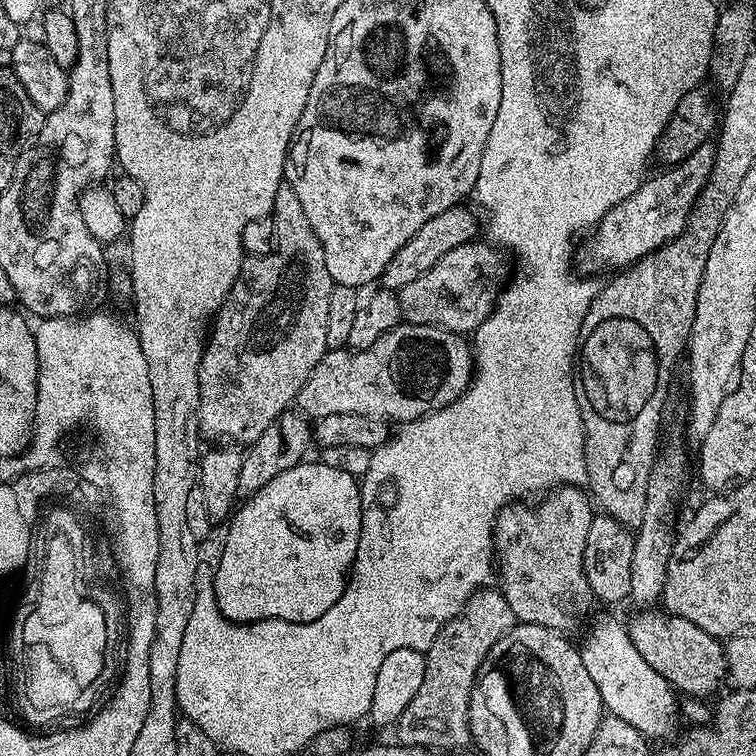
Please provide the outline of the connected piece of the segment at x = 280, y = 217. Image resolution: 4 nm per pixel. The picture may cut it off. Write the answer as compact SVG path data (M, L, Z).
M287 182L281 183L278 194L274 194L274 202L276 203L274 209L276 247L265 256L249 255L240 265L238 278L234 282L234 286L230 286L230 294L226 294L220 311L211 321L210 331L206 337L202 362L198 370L198 386L200 387L200 411L198 415L201 437L205 441L212 440L208 442L235 442L240 446L253 444L258 438L258 434L262 434L266 430L266 426L270 426L281 414L289 411L296 395L302 390L306 378L310 378L314 366L318 366L321 358L330 351L326 342L326 318L330 307L330 290L333 282L326 270L326 258L322 254L322 242L318 242L318 234L314 234L314 230L310 230L310 221L306 218L306 213L302 211L302 202L298 202L298 194L294 194L294 190Z

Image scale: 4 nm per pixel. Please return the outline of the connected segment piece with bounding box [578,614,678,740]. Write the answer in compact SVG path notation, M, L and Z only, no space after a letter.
M600 614L587 625L587 632L579 643L582 662L598 687L605 709L622 718L647 739L670 735L676 724L675 688L639 654L629 636L627 625L610 614Z

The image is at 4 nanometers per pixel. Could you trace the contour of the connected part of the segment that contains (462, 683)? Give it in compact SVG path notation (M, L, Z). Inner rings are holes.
M485 586L464 603L462 611L440 627L426 653L422 686L394 725L395 739L411 748L443 749L469 747L472 740L468 711L472 687L486 654L518 621L504 593Z

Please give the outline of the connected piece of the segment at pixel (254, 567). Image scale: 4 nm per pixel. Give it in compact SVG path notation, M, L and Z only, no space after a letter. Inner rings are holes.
M322 462L308 463L295 464L290 470L282 470L282 474L278 474L278 478L270 478L270 482L266 482L266 486L262 486L262 490L247 497L233 511L227 521L228 533L224 536L224 549L221 550L220 561L216 564L216 576L211 577L220 612L227 620L233 620L236 624L253 624L255 620L285 620L295 624L305 624L314 618L322 618L322 614L326 614L326 610L330 610L330 606L334 606L334 602L338 602L338 598L342 598L348 574L352 571L352 563L356 557L362 530L364 507L360 501L360 480L346 474L346 470L334 470L334 466L326 466Z

